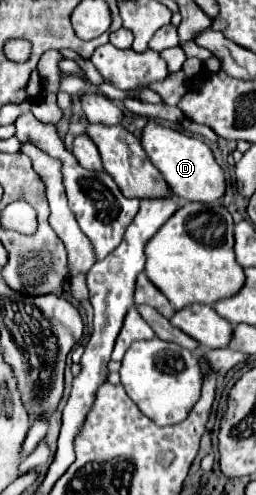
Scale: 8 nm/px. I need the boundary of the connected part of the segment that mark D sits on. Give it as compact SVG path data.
M153 119L141 131L141 145L149 157L149 161L161 171L169 189L183 201L199 201L199 203L213 203L221 201L225 193L225 177L223 169L217 165L211 149L195 137L187 137L179 131L163 127Z

